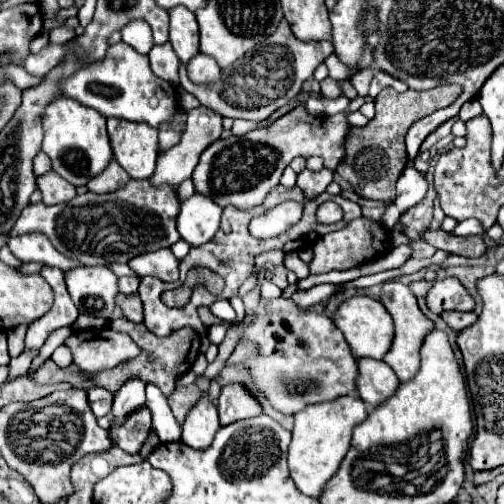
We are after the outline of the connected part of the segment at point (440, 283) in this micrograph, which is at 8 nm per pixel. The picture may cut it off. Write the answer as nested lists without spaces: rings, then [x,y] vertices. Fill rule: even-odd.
[[[445,277],[437,279],[427,293],[427,305],[433,313],[443,313],[443,311],[473,311],[475,301],[467,293],[467,289],[461,285],[459,279],[455,277]]]

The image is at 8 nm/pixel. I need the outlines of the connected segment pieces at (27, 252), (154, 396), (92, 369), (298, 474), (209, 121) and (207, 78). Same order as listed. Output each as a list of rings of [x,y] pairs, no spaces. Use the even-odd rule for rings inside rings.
[[[23,233],[23,235],[11,237],[7,245],[9,245],[11,253],[17,259],[21,259],[23,263],[39,261],[43,265],[51,265],[51,267],[57,267],[61,271],[73,269],[73,265],[75,265],[75,261],[57,253],[53,249],[51,241],[43,233]]]
[[[147,385],[147,401],[149,409],[153,413],[153,429],[159,435],[163,443],[179,441],[181,439],[181,427],[177,425],[175,417],[171,415],[171,409],[167,405],[167,399],[155,385]]]
[[[113,329],[73,331],[63,345],[69,347],[73,363],[89,375],[113,369],[141,353],[127,333],[117,333]]]
[[[339,397],[327,403],[307,405],[301,413],[295,415],[295,429],[287,459],[289,459],[289,475],[301,493],[309,497],[321,495],[325,481],[329,481],[337,473],[351,445],[353,427],[365,421],[365,417],[367,405],[359,397]]]
[[[203,105],[197,107],[197,109],[191,109],[191,111],[187,113],[187,129],[185,129],[185,133],[183,133],[183,139],[181,139],[175,147],[171,147],[169,151],[165,151],[165,153],[159,155],[159,159],[157,159],[157,169],[155,169],[153,177],[151,177],[151,183],[153,183],[153,185],[169,183],[169,185],[173,185],[173,187],[179,187],[181,181],[189,179],[191,173],[193,173],[193,169],[195,169],[195,165],[197,165],[197,161],[199,161],[199,157],[201,157],[201,153],[203,153],[213,141],[217,141],[217,139],[221,137],[221,131],[223,131],[221,119],[223,119],[223,117],[221,117],[219,113],[215,113],[215,111],[211,111],[209,107],[203,107]]]
[[[197,53],[189,63],[187,63],[187,75],[193,83],[215,83],[221,77],[221,69],[213,57]]]

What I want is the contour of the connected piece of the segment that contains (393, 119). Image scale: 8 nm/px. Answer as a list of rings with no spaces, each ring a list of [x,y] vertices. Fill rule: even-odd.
[[[439,85],[435,89],[417,93],[407,89],[405,93],[393,93],[391,89],[385,89],[377,99],[375,99],[375,109],[377,115],[373,121],[369,121],[365,127],[351,127],[347,141],[345,141],[345,151],[347,157],[343,165],[339,165],[337,173],[353,185],[353,189],[365,197],[365,199],[381,199],[381,201],[393,201],[395,197],[395,183],[399,173],[406,168],[407,151],[405,145],[405,133],[407,129],[421,117],[431,115],[433,111],[439,111],[443,107],[449,107],[459,95],[463,93],[461,85]],[[399,163],[399,169],[395,171],[397,175],[391,179],[393,165]]]

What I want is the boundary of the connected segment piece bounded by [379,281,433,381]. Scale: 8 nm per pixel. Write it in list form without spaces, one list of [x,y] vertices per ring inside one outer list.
[[[387,281],[387,283],[383,283],[381,293],[379,293],[379,301],[389,311],[391,319],[393,319],[393,325],[395,325],[393,345],[385,353],[383,361],[387,365],[391,365],[391,369],[395,371],[395,375],[399,377],[399,381],[409,381],[409,379],[413,379],[413,375],[419,369],[419,349],[421,349],[421,343],[423,343],[425,335],[433,329],[433,323],[421,313],[419,305],[417,305],[417,299],[411,293],[411,289],[407,285],[399,283],[399,281]]]

